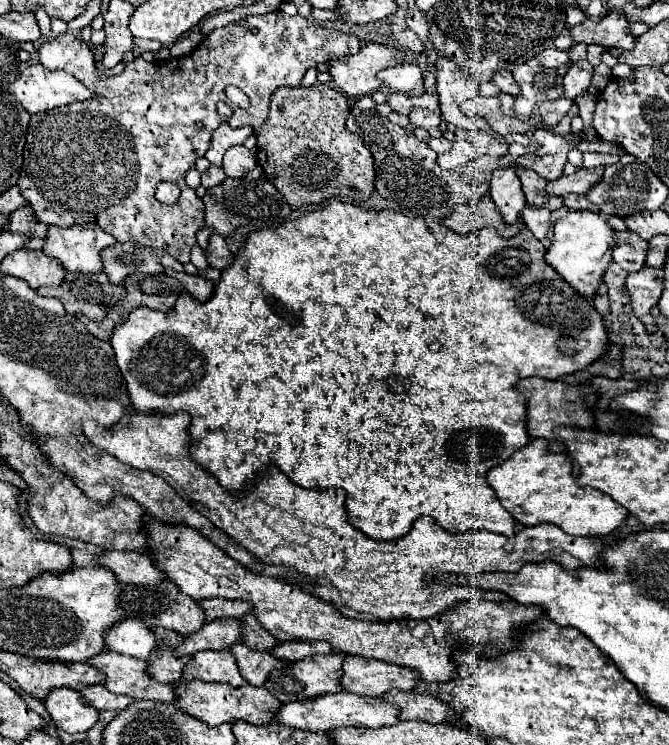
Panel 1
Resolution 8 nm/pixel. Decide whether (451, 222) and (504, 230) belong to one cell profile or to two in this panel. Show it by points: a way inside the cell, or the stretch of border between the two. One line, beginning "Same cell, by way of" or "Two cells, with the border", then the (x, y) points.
Same cell, by way of (468, 224), (498, 224)

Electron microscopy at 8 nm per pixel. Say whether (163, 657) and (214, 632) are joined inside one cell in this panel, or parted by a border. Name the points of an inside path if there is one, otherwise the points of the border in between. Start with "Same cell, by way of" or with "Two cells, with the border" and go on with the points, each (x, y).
Two cells, with the border (185, 637), (184, 642), (182, 642), (182, 644), (180, 644), (180, 646), (178, 646), (174, 650), (174, 654), (179, 657), (192, 656)

